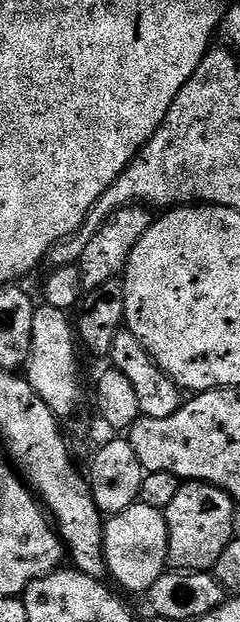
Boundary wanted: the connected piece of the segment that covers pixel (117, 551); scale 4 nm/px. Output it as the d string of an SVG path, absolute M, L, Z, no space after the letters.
M138 503L127 507L127 511L112 514L104 526L103 551L108 576L113 576L129 593L148 594L151 583L163 576L169 565L169 540L164 512Z

